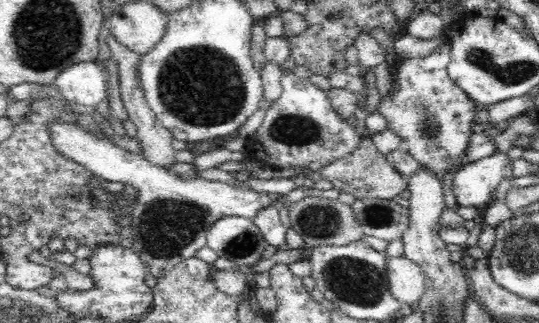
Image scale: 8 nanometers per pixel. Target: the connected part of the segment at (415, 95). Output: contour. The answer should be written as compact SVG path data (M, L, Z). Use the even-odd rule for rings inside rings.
M446 44L423 58L402 59L398 56L396 64L390 68L392 85L398 83L398 88L393 91L392 87L386 97L380 98L377 106L377 112L386 118L387 128L401 136L401 147L410 151L420 166L424 164L440 179L443 179L443 175L450 170L455 170L455 174L460 170L461 158L467 151L471 134L474 133L471 128L477 123L474 101L455 84L447 73L447 66L451 59L450 53L450 44Z

